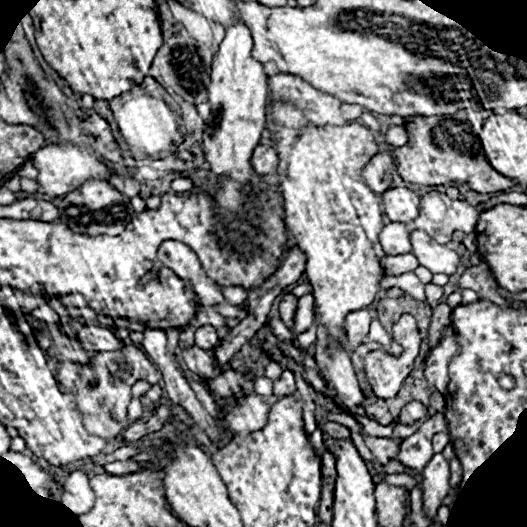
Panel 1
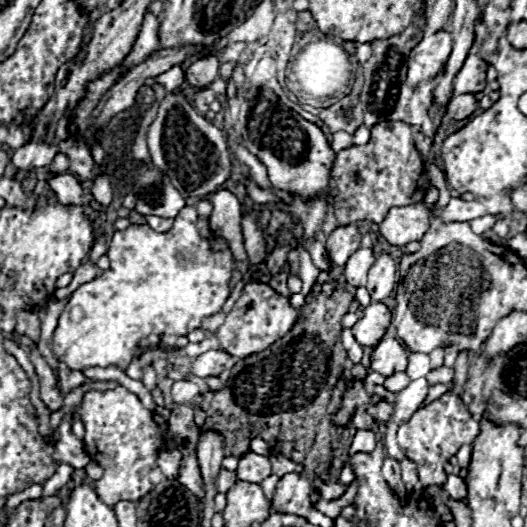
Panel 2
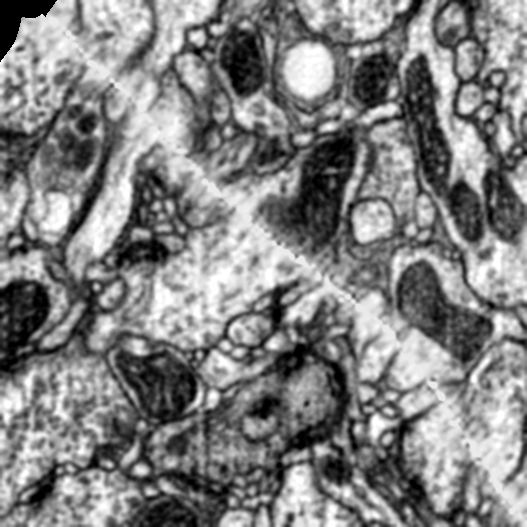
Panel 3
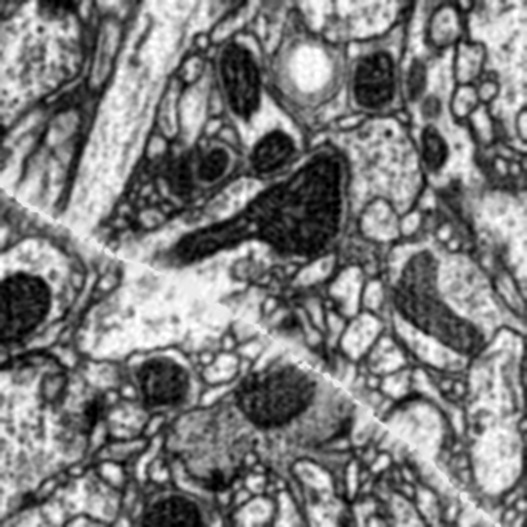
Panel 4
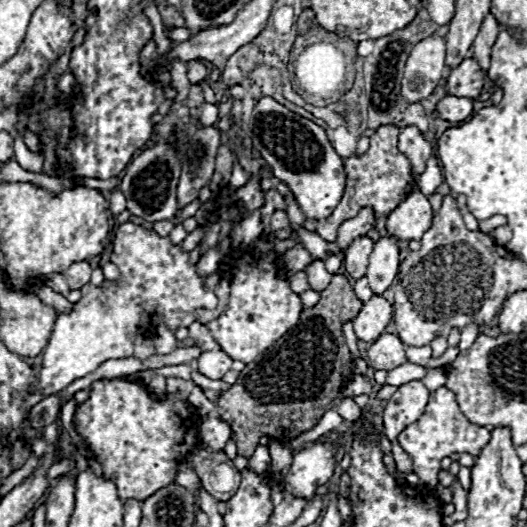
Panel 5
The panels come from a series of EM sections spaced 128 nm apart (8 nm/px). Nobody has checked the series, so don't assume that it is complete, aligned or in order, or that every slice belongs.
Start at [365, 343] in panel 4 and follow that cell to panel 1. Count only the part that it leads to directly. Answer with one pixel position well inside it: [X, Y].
[437, 258]

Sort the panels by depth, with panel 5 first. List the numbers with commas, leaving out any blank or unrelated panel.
5, 2, 4, 3, 1

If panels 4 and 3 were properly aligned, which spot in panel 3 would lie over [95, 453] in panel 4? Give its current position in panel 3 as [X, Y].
[94, 454]

